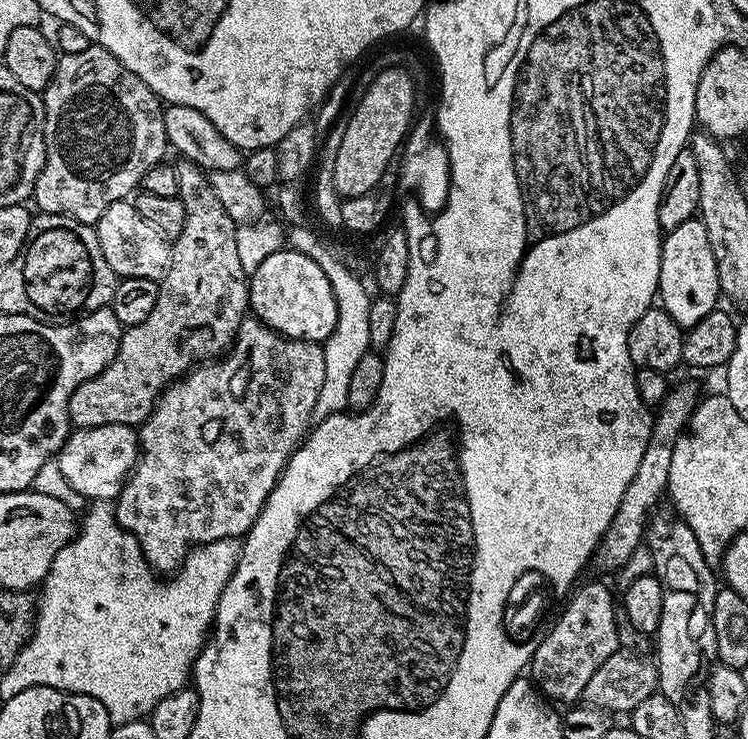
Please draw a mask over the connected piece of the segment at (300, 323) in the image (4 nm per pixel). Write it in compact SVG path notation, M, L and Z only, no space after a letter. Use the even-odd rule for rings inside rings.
M291 250L270 254L270 258L250 274L250 308L255 319L290 340L323 342L334 330L338 318L334 290L322 266L306 258L306 254Z

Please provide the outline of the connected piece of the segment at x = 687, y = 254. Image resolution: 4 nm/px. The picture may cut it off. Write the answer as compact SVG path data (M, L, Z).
M693 218L682 222L682 226L663 237L658 300L670 318L674 318L674 322L678 322L685 330L701 322L721 303L718 266L714 250L710 250L710 238L703 220Z

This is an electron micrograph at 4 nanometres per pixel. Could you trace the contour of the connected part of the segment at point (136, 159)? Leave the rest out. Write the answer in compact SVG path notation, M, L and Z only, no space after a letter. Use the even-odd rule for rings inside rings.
M99 46L57 59L54 81L43 90L44 141L48 153L42 174L38 174L34 201L41 213L62 214L94 226L102 218L106 206L131 197L141 187L146 170L165 159L164 151L169 151L170 145L164 125L164 108L160 97L153 94L138 74L126 70L114 54ZM67 68L72 68L72 76L63 80Z

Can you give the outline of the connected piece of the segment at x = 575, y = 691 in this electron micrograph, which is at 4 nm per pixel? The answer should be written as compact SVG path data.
M582 584L575 589L555 617L538 650L534 650L530 665L532 683L549 701L561 700L564 706L575 705L583 697L586 684L597 673L602 662L616 654L620 648L616 629L618 604L612 601L611 590L604 584Z

